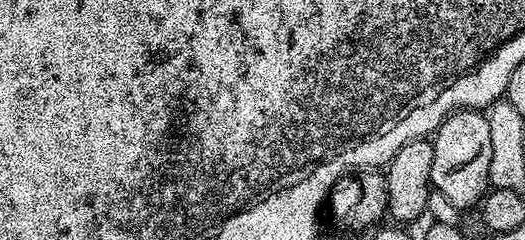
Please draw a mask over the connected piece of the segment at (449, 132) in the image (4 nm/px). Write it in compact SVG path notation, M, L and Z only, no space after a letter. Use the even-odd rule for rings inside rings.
M481 110L450 112L437 131L432 133L433 157L431 158L432 191L443 194L451 206L468 210L476 209L490 191L491 126L488 115Z

